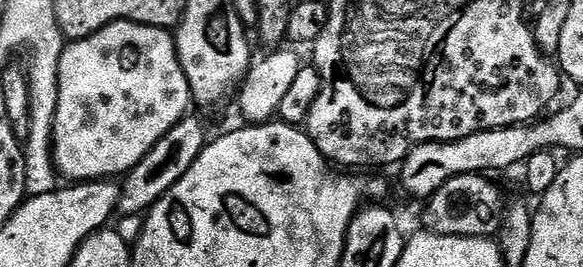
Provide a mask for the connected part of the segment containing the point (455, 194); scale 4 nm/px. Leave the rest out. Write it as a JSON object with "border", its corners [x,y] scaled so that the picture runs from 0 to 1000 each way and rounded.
{"border":[[[799,648],[768,670],[727,757],[724,854],[731,869],[772,888],[847,891],[861,850],[866,749],[863,753],[861,715],[840,674],[847,678],[840,659],[825,648]]]}

